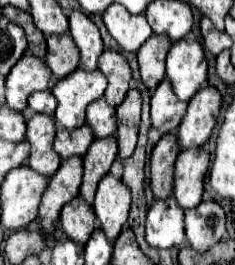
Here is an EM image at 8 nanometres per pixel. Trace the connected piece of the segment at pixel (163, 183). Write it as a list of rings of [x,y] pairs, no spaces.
[[[169,133],[165,135],[151,151],[151,165],[149,165],[149,177],[151,177],[151,191],[155,199],[167,199],[173,189],[173,165],[179,155],[181,147],[177,143],[177,135]]]

